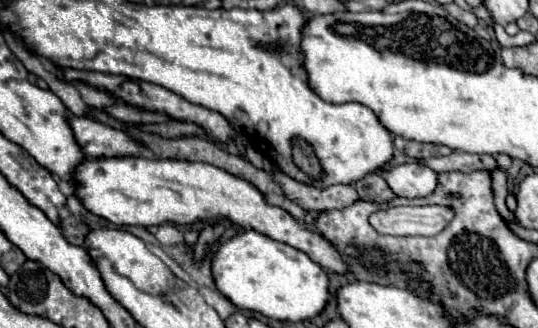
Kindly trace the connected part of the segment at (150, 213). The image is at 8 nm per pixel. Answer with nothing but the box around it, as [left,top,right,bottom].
[75,158,349,274]

